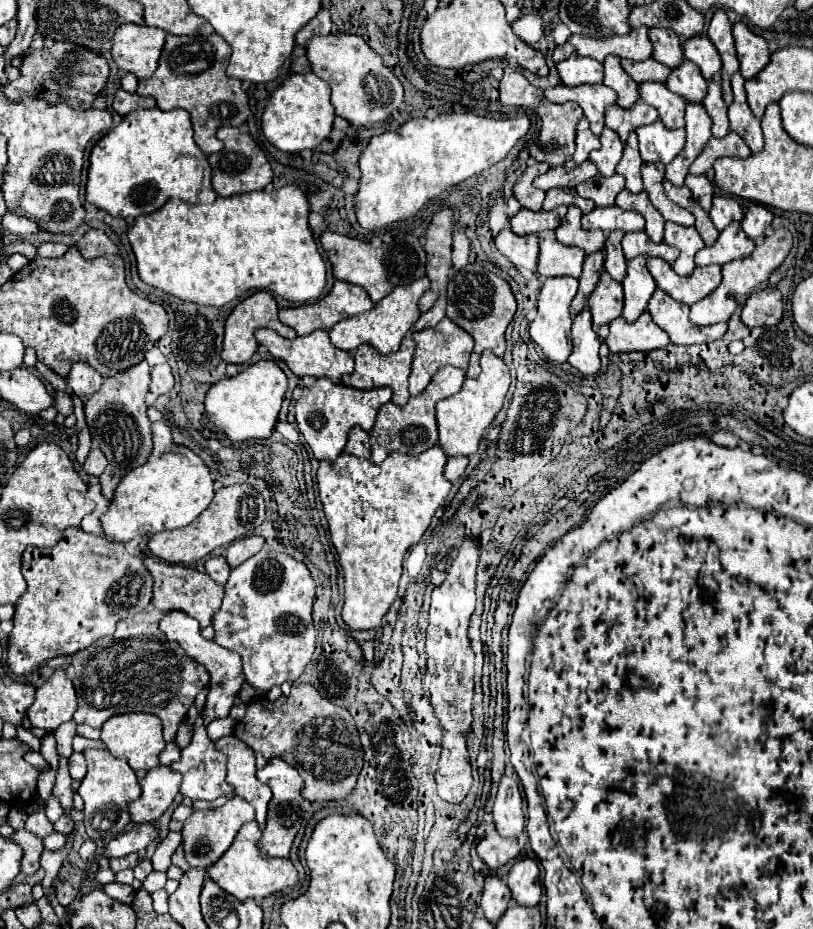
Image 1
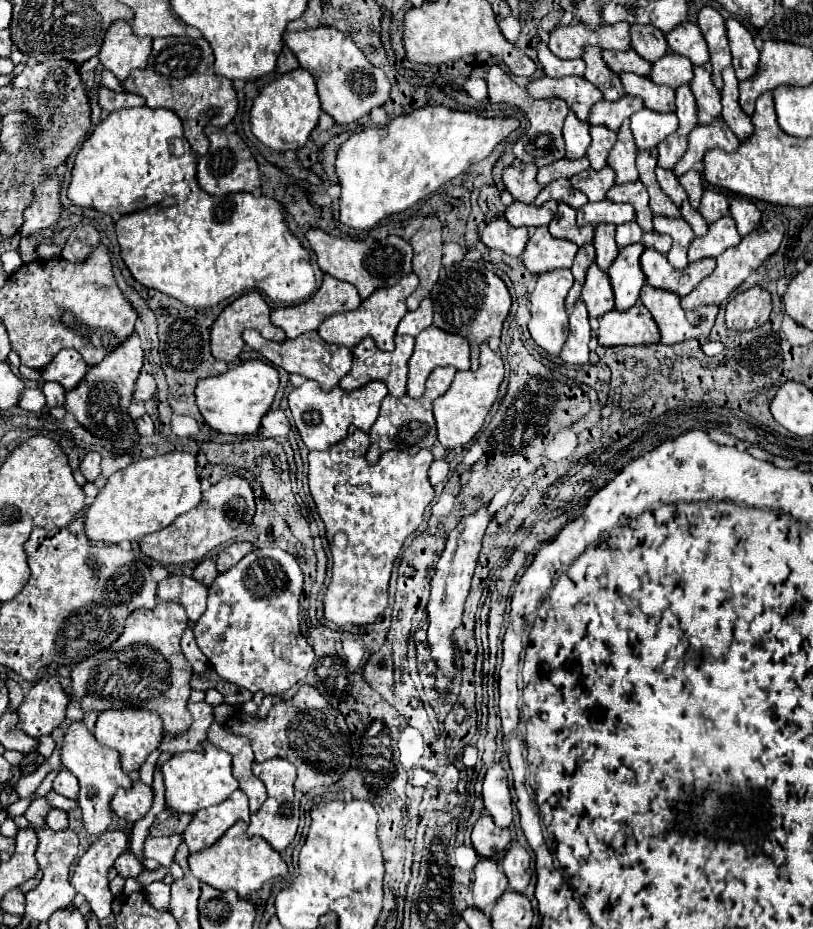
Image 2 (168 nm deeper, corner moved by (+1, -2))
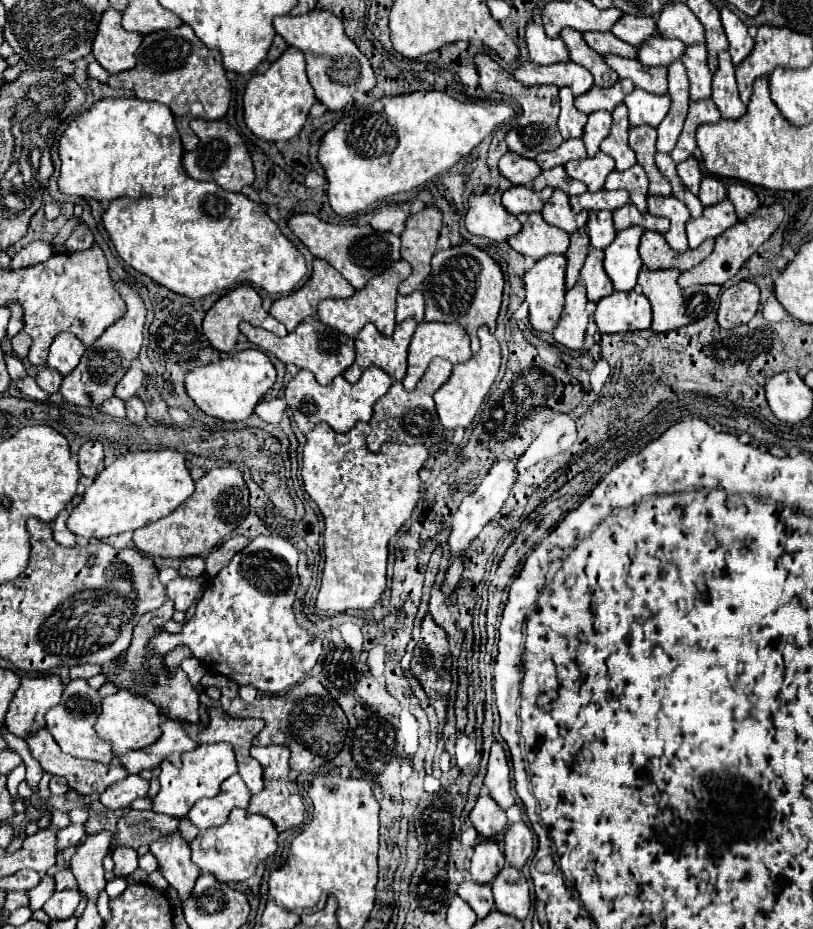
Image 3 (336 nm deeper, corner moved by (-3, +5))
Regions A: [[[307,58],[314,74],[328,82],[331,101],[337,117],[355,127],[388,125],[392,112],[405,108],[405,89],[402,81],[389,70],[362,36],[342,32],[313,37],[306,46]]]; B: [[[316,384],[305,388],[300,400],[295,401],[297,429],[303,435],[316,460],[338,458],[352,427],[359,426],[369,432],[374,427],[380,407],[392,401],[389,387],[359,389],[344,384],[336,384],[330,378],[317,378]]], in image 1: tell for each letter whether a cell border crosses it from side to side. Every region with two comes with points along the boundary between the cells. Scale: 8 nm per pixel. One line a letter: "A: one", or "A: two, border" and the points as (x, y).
A: one
B: one

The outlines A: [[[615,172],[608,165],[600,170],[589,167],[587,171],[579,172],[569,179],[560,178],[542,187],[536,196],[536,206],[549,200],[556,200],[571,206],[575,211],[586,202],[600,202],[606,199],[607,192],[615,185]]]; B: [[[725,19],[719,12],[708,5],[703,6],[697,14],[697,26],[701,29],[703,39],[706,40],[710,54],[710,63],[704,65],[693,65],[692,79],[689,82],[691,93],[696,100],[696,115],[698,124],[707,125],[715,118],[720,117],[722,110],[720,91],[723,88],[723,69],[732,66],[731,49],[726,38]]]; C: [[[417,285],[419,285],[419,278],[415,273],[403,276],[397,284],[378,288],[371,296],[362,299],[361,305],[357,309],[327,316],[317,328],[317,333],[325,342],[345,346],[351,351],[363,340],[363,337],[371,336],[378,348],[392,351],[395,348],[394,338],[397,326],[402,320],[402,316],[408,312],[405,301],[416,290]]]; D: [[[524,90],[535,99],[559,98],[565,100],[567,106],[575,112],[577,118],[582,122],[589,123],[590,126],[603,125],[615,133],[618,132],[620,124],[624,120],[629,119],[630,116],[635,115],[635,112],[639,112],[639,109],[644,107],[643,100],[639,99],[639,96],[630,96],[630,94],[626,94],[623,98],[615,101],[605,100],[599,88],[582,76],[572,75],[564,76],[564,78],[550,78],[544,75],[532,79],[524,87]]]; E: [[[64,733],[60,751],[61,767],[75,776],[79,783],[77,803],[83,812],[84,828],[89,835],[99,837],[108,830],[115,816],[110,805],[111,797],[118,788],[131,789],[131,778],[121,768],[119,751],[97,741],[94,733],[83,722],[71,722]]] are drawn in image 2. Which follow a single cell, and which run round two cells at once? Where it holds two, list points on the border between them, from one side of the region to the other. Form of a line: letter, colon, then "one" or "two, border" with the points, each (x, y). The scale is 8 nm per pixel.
A: two, border (569, 179), (570, 183), (588, 200)
B: two, border (710, 63), (710, 80), (720, 90)
C: one
D: two, border (602, 99), (600, 98), (590, 107), (586, 118), (587, 122)
E: one

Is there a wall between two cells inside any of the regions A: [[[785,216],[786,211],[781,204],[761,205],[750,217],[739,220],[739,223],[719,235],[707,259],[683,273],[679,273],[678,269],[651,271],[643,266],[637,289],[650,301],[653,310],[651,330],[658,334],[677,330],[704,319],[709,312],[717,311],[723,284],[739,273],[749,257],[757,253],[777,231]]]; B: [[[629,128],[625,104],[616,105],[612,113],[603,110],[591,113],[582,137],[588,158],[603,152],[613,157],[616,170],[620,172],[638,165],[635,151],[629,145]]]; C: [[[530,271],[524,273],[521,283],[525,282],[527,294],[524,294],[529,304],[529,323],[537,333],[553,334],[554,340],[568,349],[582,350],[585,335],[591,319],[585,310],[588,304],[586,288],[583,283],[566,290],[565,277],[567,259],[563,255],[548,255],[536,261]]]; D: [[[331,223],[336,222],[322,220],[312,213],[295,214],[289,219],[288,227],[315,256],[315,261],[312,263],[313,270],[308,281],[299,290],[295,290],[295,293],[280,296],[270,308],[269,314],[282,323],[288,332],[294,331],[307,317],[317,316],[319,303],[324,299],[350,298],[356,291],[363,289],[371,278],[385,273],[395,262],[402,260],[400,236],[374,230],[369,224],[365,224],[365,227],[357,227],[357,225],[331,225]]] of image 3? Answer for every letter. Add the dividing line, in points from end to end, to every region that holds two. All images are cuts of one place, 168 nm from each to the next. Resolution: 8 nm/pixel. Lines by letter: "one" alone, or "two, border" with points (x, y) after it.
A: two, border (679, 273), (677, 281), (681, 287), (707, 283), (715, 283), (721, 286)
B: two, border (612, 113), (610, 130), (600, 142), (600, 151)
C: two, border (566, 290), (562, 313), (552, 332)
D: two, border (315, 258), (326, 260), (356, 290)

